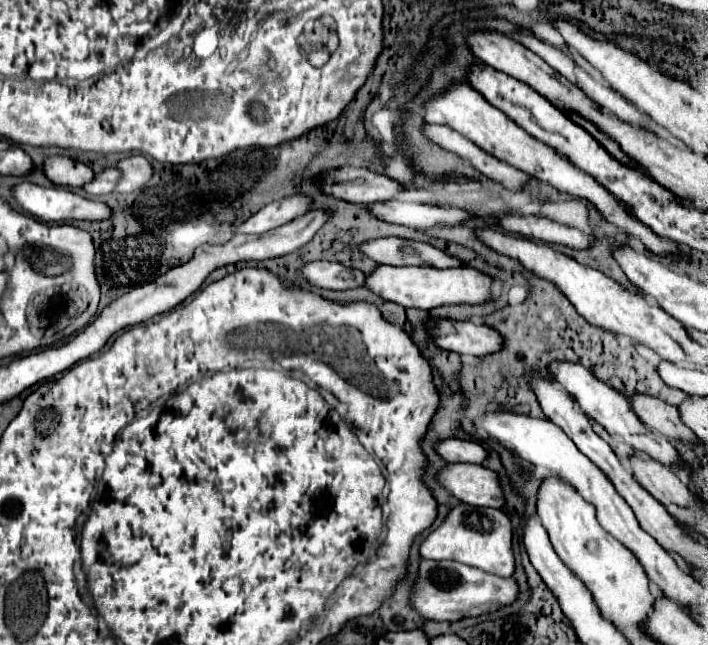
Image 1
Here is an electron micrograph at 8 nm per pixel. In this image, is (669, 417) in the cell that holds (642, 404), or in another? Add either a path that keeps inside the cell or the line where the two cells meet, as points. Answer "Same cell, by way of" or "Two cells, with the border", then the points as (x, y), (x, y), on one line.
Same cell, by way of (658, 413)

